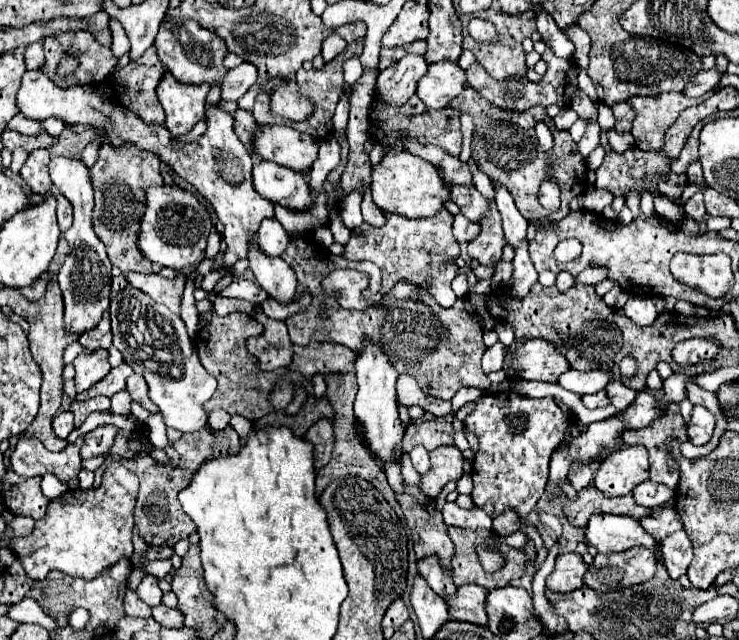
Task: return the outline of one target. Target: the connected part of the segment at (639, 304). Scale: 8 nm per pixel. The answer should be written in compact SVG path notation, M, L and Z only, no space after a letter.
M632 294L628 298L628 302L626 302L626 306L622 310L638 326L650 326L658 318L658 314L660 314L658 308L656 308L656 304L652 302L652 298L648 298L648 296L636 296L636 294Z

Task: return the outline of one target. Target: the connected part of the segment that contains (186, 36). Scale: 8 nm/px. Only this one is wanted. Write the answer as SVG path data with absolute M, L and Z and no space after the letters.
M166 20L160 26L160 32L154 41L156 52L160 62L166 66L166 70L184 84L222 84L224 74L228 68L224 66L224 58L228 54L228 48L220 36L214 32L208 32L206 28L200 28L192 20Z

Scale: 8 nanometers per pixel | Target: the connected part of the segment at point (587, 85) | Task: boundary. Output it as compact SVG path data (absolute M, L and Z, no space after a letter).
M580 70L580 72L578 72L578 88L580 88L580 90L584 90L584 92L590 96L590 100L592 100L594 104L598 102L596 88L594 88L594 84L592 84L592 78L588 76L588 72L586 72L586 70Z

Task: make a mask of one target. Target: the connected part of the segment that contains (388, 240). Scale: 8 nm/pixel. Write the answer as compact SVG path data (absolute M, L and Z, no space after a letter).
M442 210L438 216L420 220L408 220L388 212L384 212L384 218L386 224L380 228L370 226L368 222L362 222L358 228L354 228L348 244L344 246L342 258L374 262L382 270L382 294L386 294L400 280L410 280L413 284L421 285L428 282L429 290L432 290L432 296L440 306L454 306L458 296L454 294L451 282L458 272L454 258L460 254L460 246L452 236L454 216L448 210Z

